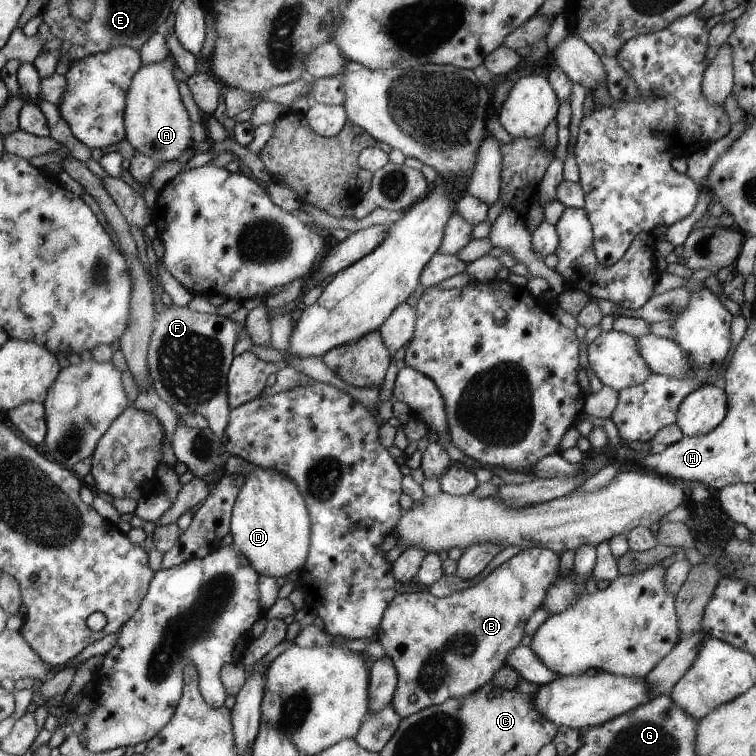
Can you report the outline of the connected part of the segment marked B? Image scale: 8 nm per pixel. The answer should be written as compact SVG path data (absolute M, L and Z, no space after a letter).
M527 548L462 592L454 592L447 597L435 597L427 592L398 594L387 608L380 624L380 632L374 640L382 644L399 674L392 704L402 718L416 714L423 708L439 705L451 697L471 695L491 682L495 672L506 665L511 650L521 644L528 618L536 608L543 606L547 588L555 583L560 572L559 557L560 554L550 549Z

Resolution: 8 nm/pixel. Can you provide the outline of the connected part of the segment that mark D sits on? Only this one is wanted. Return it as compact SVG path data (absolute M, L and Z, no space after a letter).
M256 467L245 476L231 512L233 545L260 575L278 578L302 570L311 548L311 514L299 487L274 468Z

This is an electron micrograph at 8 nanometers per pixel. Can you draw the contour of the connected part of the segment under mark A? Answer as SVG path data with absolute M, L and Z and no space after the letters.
M167 58L158 63L142 65L132 77L126 95L125 133L138 153L149 156L157 163L173 161L192 144L192 122L180 100L178 82L174 75L174 60Z

